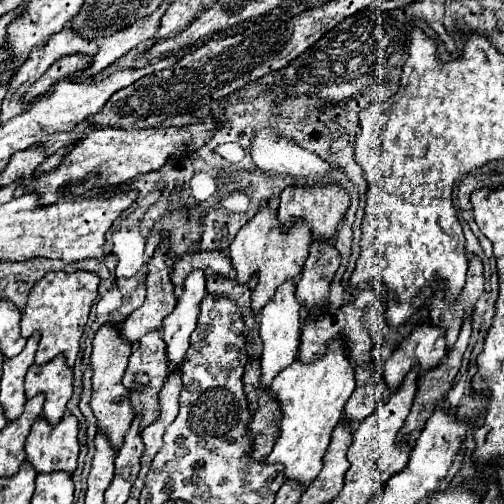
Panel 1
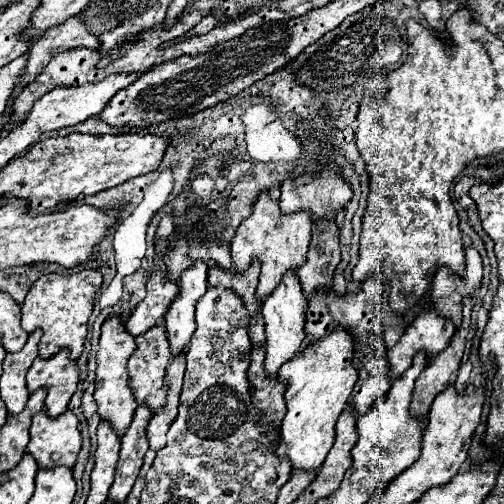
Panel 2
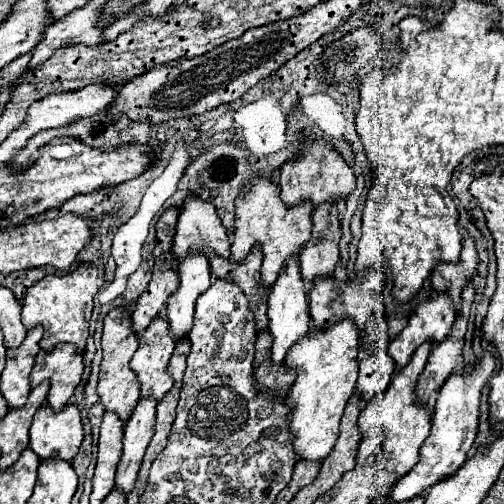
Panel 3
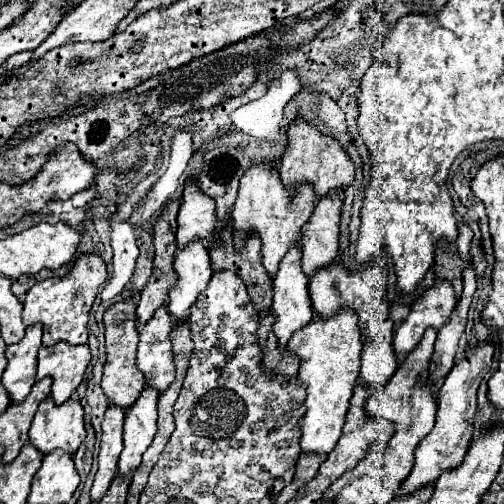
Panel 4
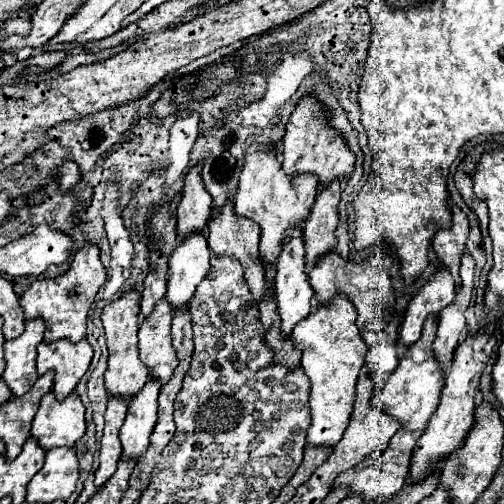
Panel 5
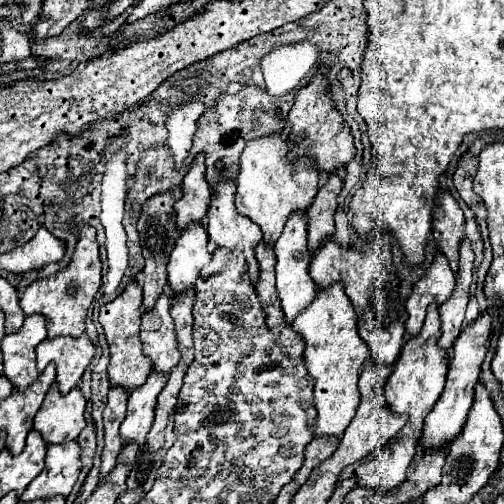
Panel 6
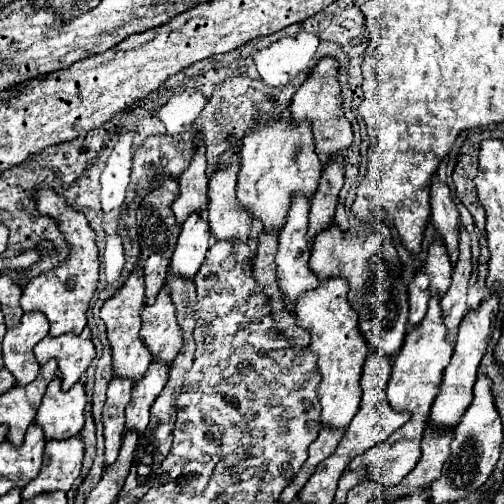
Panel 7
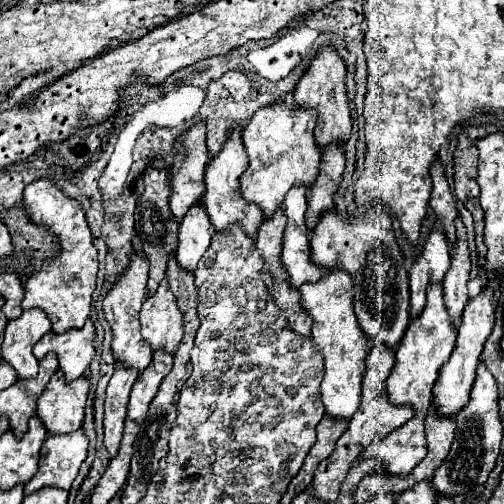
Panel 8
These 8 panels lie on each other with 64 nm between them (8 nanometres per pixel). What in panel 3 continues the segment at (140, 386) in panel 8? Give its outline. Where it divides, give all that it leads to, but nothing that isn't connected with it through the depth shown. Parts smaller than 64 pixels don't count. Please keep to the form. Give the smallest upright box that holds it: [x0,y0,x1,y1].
[116,400,156,492]

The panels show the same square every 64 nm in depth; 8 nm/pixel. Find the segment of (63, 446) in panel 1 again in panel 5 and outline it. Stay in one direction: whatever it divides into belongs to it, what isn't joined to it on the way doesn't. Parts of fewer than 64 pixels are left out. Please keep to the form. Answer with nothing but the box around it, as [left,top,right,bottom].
[32,392,84,448]

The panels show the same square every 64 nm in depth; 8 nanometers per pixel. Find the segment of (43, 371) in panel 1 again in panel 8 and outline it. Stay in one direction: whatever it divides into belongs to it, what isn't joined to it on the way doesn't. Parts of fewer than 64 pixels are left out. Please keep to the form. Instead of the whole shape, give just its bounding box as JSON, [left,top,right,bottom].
[34,320,94,382]

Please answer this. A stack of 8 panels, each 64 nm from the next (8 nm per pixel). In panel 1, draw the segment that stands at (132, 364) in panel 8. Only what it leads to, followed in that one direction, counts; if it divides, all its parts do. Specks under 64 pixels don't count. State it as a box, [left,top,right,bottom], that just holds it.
[90,326,132,450]

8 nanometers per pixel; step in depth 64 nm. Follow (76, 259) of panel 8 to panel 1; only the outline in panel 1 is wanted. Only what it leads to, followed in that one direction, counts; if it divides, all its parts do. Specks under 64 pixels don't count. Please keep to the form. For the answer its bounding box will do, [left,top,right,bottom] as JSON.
[22,272,100,368]

